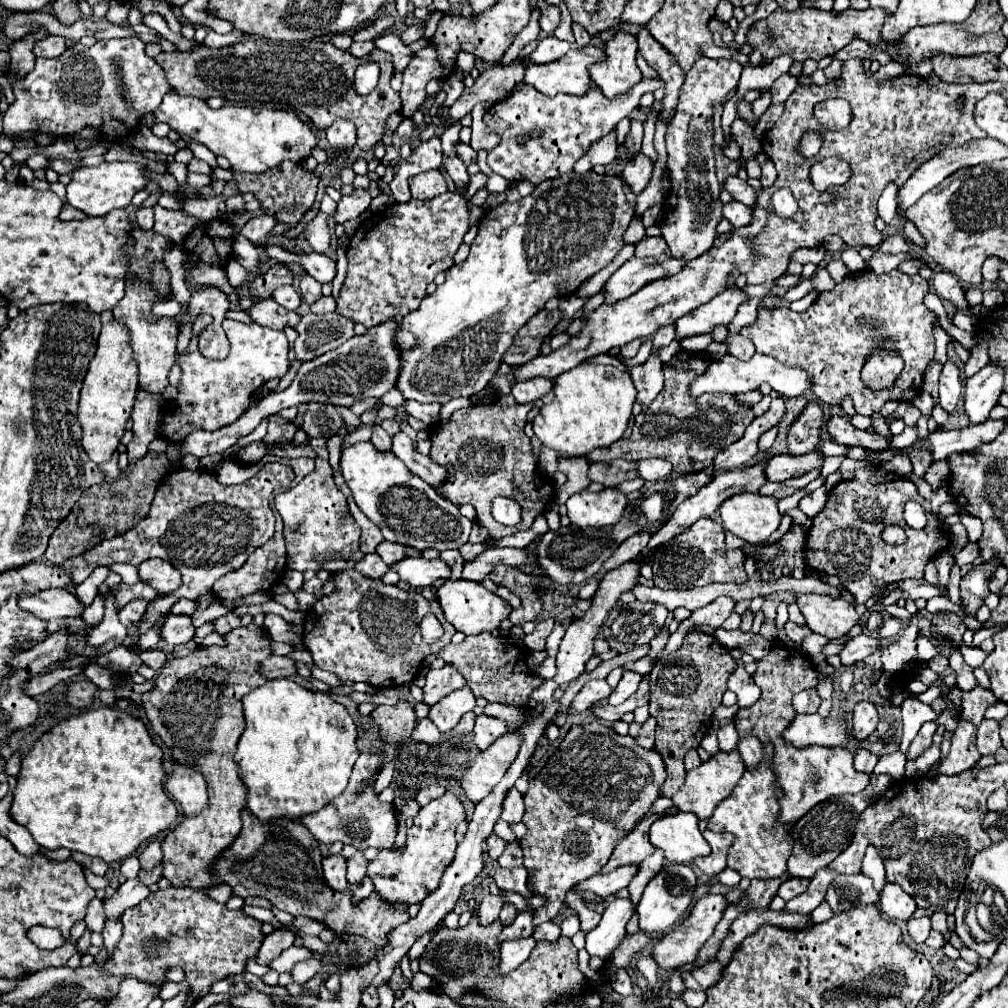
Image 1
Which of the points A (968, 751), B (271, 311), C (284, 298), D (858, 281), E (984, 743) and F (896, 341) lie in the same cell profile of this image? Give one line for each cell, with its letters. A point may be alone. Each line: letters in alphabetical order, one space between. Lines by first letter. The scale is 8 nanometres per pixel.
A
B
C
D F
E

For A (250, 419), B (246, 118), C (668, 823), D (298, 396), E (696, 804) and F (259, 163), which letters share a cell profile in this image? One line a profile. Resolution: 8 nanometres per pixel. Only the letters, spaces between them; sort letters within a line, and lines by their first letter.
A D
B F
C
E

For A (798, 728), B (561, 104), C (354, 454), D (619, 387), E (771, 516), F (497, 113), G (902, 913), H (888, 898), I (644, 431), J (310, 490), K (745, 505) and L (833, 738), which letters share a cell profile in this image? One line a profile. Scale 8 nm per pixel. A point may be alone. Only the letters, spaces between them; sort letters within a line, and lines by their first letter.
A L
B F
C
D
E K
G H
I
J

